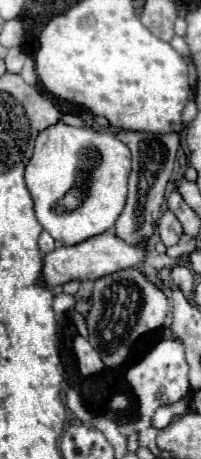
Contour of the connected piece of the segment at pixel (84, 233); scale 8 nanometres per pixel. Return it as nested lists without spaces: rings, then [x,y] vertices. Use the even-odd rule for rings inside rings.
[[[56,122],[52,128],[46,128],[36,136],[34,154],[26,164],[26,188],[32,194],[36,218],[50,236],[66,246],[84,242],[102,232],[114,230],[114,222],[126,204],[128,176],[132,172],[132,160],[128,146],[118,138],[114,130],[94,130],[78,128],[64,122]],[[88,152],[96,152],[100,160],[92,160]],[[82,170],[90,170],[88,178],[88,196],[80,208],[68,212],[58,200],[76,184]]]

